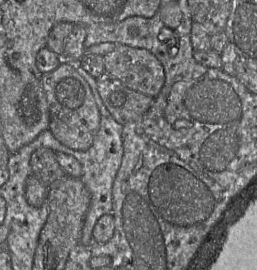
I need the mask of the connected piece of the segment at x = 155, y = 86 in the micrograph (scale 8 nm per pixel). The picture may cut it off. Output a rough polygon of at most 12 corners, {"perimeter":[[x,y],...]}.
{"perimeter":[[116,44],[105,73],[156,97],[164,68],[147,49]]}

